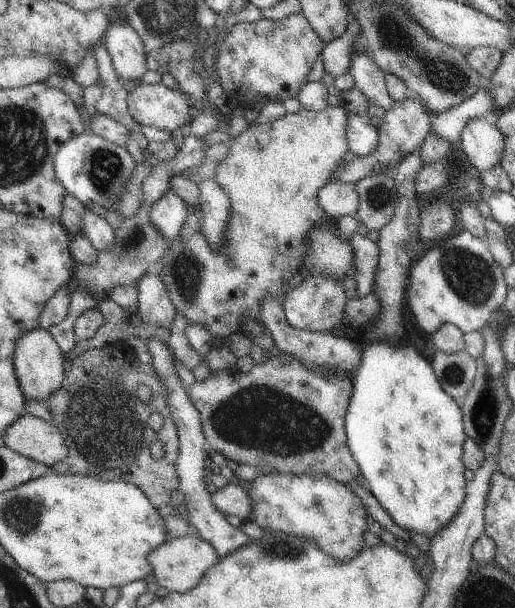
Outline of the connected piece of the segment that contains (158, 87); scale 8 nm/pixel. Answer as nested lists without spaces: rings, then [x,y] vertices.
[[[162,82],[142,84],[130,89],[127,97],[129,113],[142,126],[174,132],[184,125],[191,124],[188,98],[182,90],[174,91]]]

